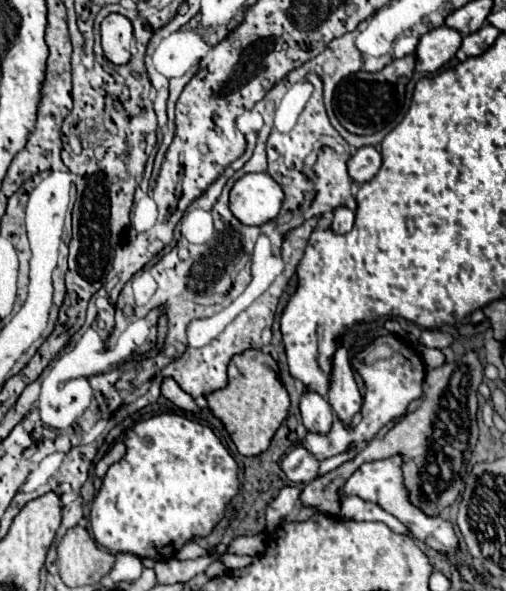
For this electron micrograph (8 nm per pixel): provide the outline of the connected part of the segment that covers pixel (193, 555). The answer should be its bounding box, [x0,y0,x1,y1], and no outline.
[178,542,210,560]

